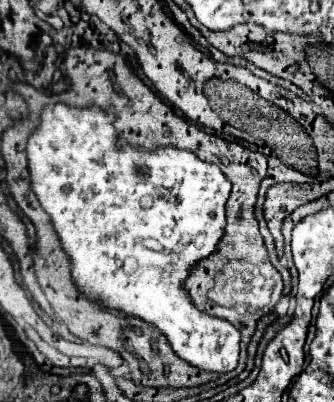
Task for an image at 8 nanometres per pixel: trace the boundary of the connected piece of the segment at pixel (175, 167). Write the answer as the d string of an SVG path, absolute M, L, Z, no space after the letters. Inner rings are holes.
M56 104L54 108L44 108L42 112L42 122L38 126L38 130L32 134L32 138L28 140L28 168L30 168L30 176L32 176L32 190L36 190L36 196L42 204L44 210L48 210L52 224L56 228L56 234L62 242L64 252L68 254L70 262L72 262L72 278L76 282L76 286L90 296L92 300L100 300L108 310L112 310L118 316L138 316L150 324L154 324L172 344L172 350L186 360L188 364L202 368L202 370L210 370L210 372L230 372L236 368L238 364L238 344L240 344L240 332L214 316L208 316L200 310L194 308L194 304L188 300L188 294L182 288L184 278L188 276L190 268L206 258L218 244L220 236L224 234L226 228L226 216L224 216L224 204L230 196L230 188L232 184L226 180L226 176L222 174L222 170L216 164L208 164L202 162L196 154L186 152L186 150L178 150L178 148L160 148L156 152L148 152L144 148L120 148L118 146L118 134L112 126L112 116L104 114L100 108L86 108L86 110L78 110L78 108L70 108L64 104Z

